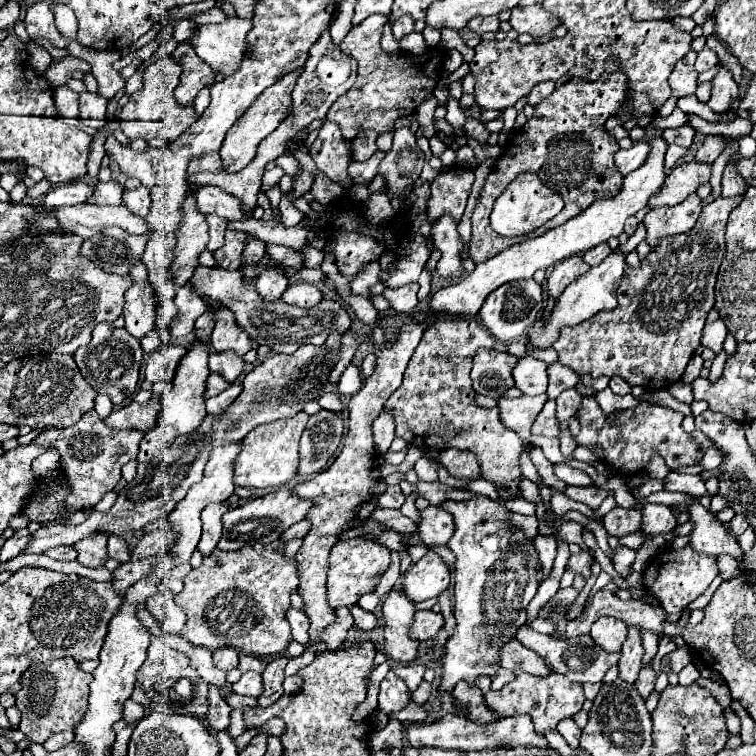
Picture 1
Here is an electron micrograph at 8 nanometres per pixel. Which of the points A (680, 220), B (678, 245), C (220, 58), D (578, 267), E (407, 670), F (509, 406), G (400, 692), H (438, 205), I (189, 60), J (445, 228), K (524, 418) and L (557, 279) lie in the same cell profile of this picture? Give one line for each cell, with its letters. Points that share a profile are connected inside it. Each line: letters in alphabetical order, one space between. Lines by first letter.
A
B
C
D L
E
F K
G
H
I
J

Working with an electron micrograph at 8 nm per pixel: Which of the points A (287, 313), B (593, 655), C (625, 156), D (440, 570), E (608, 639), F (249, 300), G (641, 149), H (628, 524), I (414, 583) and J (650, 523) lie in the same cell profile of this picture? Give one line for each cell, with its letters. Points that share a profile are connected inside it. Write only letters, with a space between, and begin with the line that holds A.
A F
B
C G
D I
E
H
J

